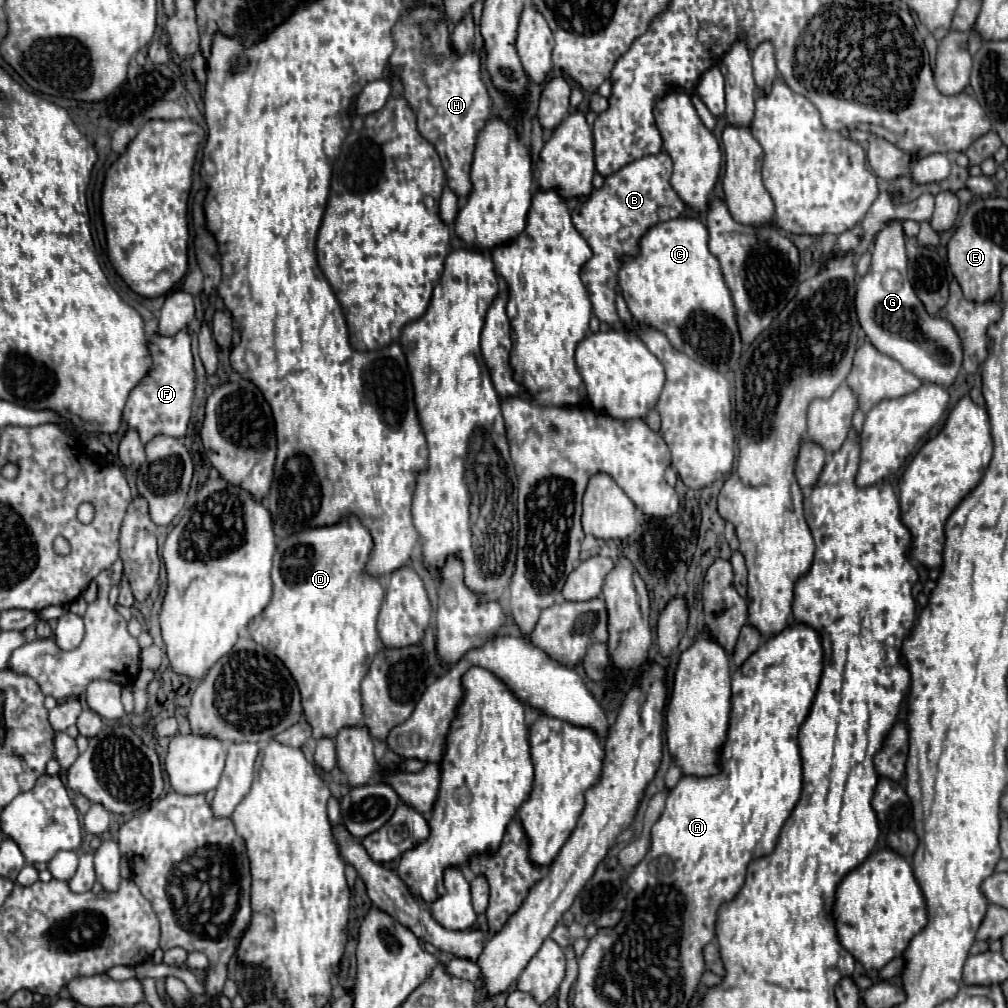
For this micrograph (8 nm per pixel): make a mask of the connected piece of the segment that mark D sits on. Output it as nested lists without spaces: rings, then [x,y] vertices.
[[[354,514],[338,520],[332,526],[308,528],[286,536],[274,554],[272,600],[262,610],[262,614],[258,614],[248,624],[252,640],[278,656],[294,676],[302,694],[304,716],[312,726],[314,738],[334,738],[340,728],[362,722],[360,682],[366,676],[376,652],[380,650],[376,618],[384,596],[378,576],[366,572],[372,548],[374,540],[370,530]]]

